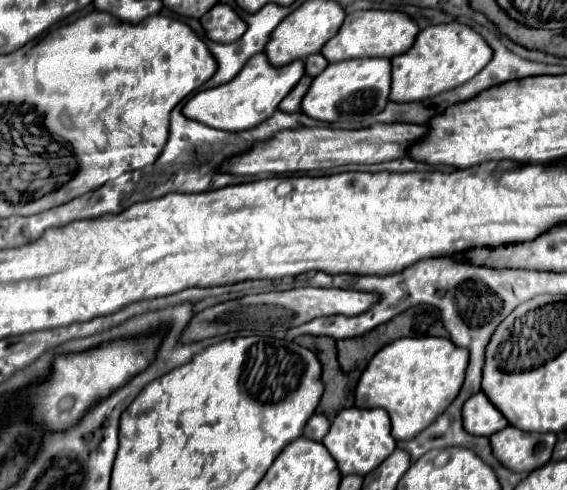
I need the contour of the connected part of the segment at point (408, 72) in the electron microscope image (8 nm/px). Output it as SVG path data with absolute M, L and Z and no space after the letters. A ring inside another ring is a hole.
M445 23L445 25L431 25L417 35L413 47L391 59L393 63L393 95L391 101L409 103L435 97L443 91L455 89L469 79L473 79L493 57L493 49L487 41L473 31L469 25L463 23Z

